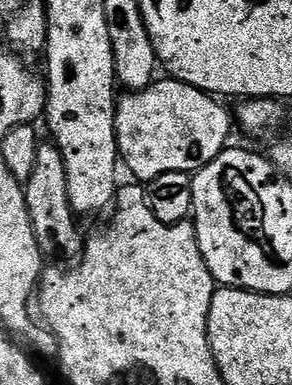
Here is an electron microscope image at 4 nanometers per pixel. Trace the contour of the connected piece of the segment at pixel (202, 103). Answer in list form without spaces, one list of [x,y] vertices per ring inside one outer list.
[[[165,79],[143,92],[123,95],[114,110],[118,155],[125,171],[127,168],[138,182],[149,182],[169,172],[199,172],[228,147],[232,116],[226,113],[225,103],[191,84]]]

